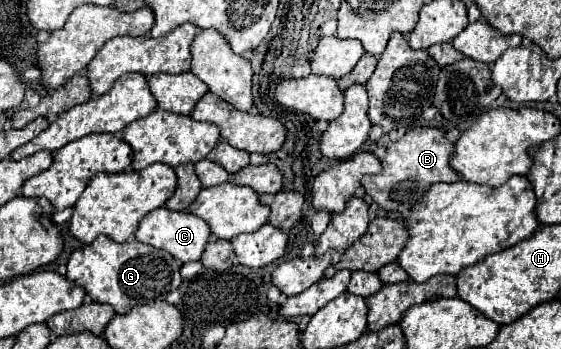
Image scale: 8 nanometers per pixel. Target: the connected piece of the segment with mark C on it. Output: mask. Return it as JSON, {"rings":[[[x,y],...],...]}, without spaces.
{"rings":[[[159,207],[143,217],[143,221],[139,223],[139,229],[135,233],[135,239],[141,243],[147,243],[147,245],[153,245],[157,249],[163,249],[163,251],[171,253],[173,257],[177,257],[179,261],[187,263],[187,261],[201,259],[205,245],[211,239],[211,229],[209,229],[209,225],[205,225],[205,221],[201,217],[195,217],[193,213],[171,211],[167,207]]]}

